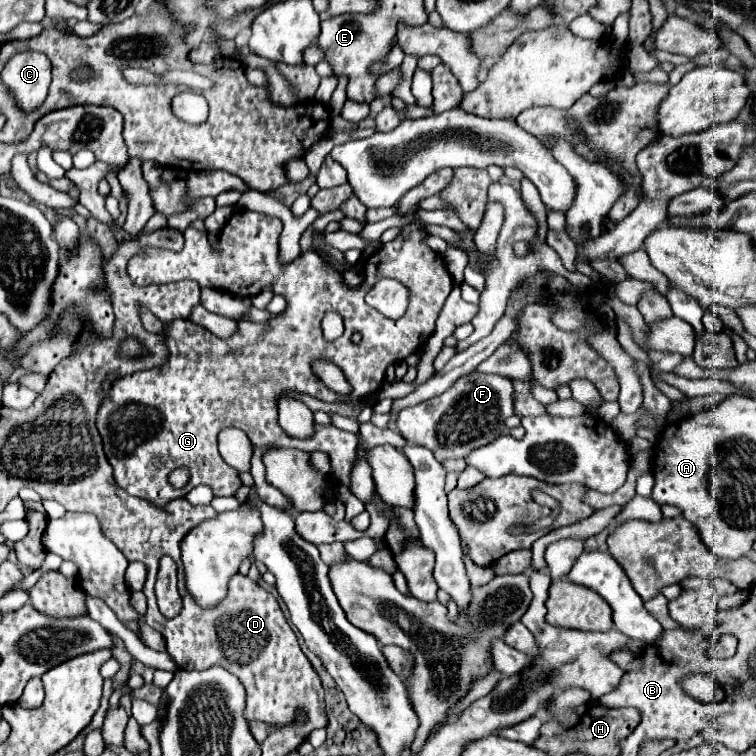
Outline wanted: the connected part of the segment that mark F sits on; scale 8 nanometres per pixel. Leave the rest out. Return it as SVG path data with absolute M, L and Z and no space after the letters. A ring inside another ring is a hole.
M470 372L468 376L456 380L448 392L434 396L422 404L406 408L400 412L396 426L400 434L410 442L428 448L438 462L446 458L464 458L472 450L482 448L508 432L506 418L514 414L514 388L508 378L496 374L480 374ZM462 404L462 422L442 422L444 414L450 414L454 406Z

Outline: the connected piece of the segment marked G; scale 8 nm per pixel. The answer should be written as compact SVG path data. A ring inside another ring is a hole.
M238 210L222 228L216 244L208 240L206 232L190 226L184 230L184 250L170 252L150 246L130 258L126 272L136 286L194 280L202 288L212 286L239 297L252 297L270 284L276 294L286 298L288 306L265 323L239 321L238 330L228 338L218 338L192 320L176 320L166 332L170 350L166 366L112 382L98 412L96 426L114 468L114 478L128 494L144 498L156 508L164 508L200 484L208 484L216 496L234 496L242 482L238 470L228 466L218 454L216 438L224 428L244 430L254 448L294 448L310 454L320 450L330 458L330 478L344 486L350 484L358 436L336 426L316 424L316 434L310 440L294 439L278 426L278 400L290 392L310 394L324 402L338 400L338 394L314 376L310 364L316 358L332 360L344 370L354 388L352 398L374 394L384 382L386 368L422 350L432 336L436 318L452 292L452 278L442 258L418 236L402 236L376 250L370 256L368 278L360 286L350 288L342 274L328 268L316 252L308 252L292 264L280 266L280 232L282 222L278 218ZM380 278L396 278L410 290L410 304L398 320L382 316L364 302L366 292ZM330 310L344 318L344 334L334 342L326 342L320 330L322 316ZM354 330L362 334L362 346L350 342ZM336 464L342 464L340 476L336 476ZM174 468L188 468L190 480L186 488L176 490L168 482Z

